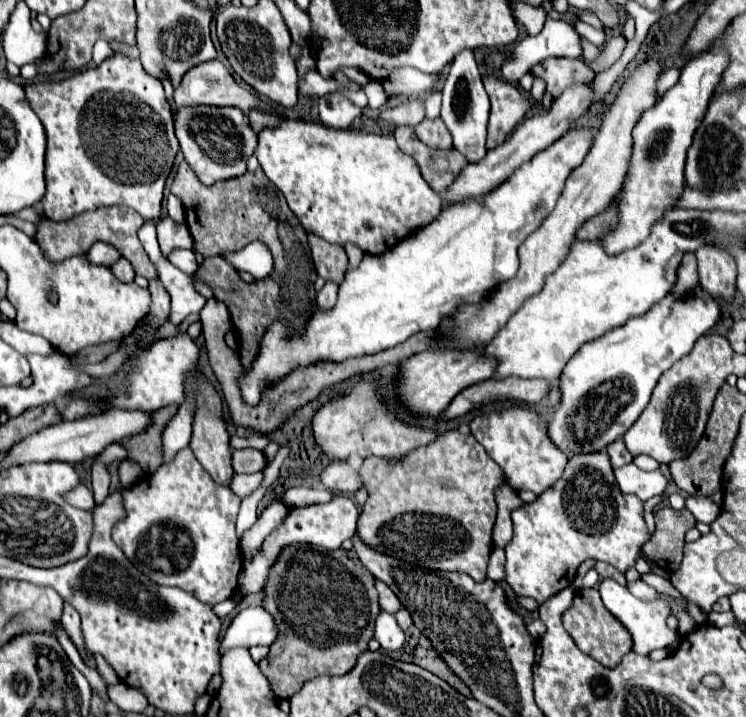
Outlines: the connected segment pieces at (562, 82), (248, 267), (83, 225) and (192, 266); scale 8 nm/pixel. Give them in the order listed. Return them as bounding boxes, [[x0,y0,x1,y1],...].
[[529,58,595,98],[221,242,273,280],[35,206,157,280],[167,250,197,274]]

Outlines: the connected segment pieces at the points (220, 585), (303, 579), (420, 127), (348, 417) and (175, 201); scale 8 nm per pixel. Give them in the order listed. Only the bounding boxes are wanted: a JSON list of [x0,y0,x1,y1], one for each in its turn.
[[113,448,243,604],[259,544,379,698],[415,118,451,150],[313,380,435,460],[167,194,185,224]]

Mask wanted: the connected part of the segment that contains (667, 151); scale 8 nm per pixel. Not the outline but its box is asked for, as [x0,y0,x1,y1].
[599,48,727,254]

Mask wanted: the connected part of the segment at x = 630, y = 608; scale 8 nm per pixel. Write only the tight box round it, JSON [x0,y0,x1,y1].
[597,580,677,656]

